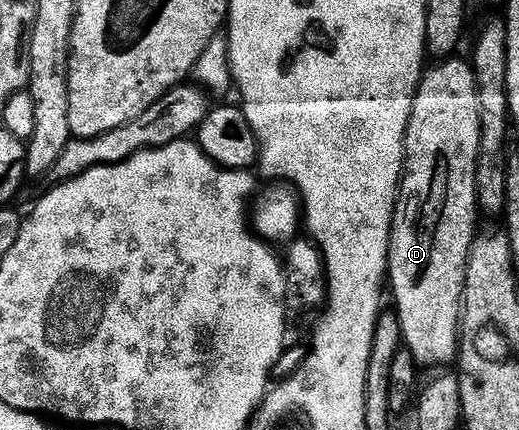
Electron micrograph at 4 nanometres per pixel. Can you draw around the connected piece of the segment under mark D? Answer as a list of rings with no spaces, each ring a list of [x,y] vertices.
[[[457,57],[441,58],[431,65],[425,66],[421,76],[418,89],[414,93],[414,101],[410,109],[410,117],[404,134],[404,169],[400,176],[398,190],[396,192],[396,208],[392,211],[392,232],[388,238],[388,269],[386,272],[386,283],[392,286],[392,299],[394,310],[400,322],[400,337],[403,346],[416,359],[417,364],[440,363],[436,365],[448,365],[456,358],[458,350],[458,336],[460,333],[460,300],[464,297],[464,278],[466,277],[466,261],[468,250],[472,247],[472,240],[477,234],[476,215],[476,158],[478,157],[478,137],[480,126],[478,125],[478,93],[476,82],[472,72],[471,62],[467,58]]]

